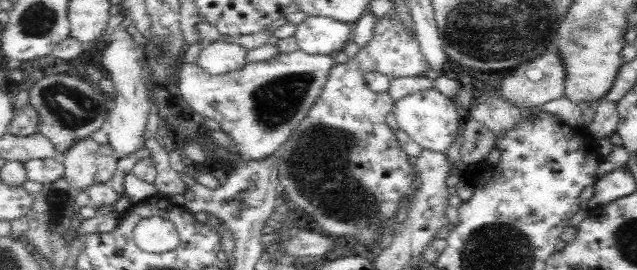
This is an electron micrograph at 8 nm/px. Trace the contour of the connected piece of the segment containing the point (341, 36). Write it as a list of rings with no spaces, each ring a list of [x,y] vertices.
[[[308,16],[293,35],[300,50],[308,55],[335,55],[349,43],[352,25],[328,17]]]

